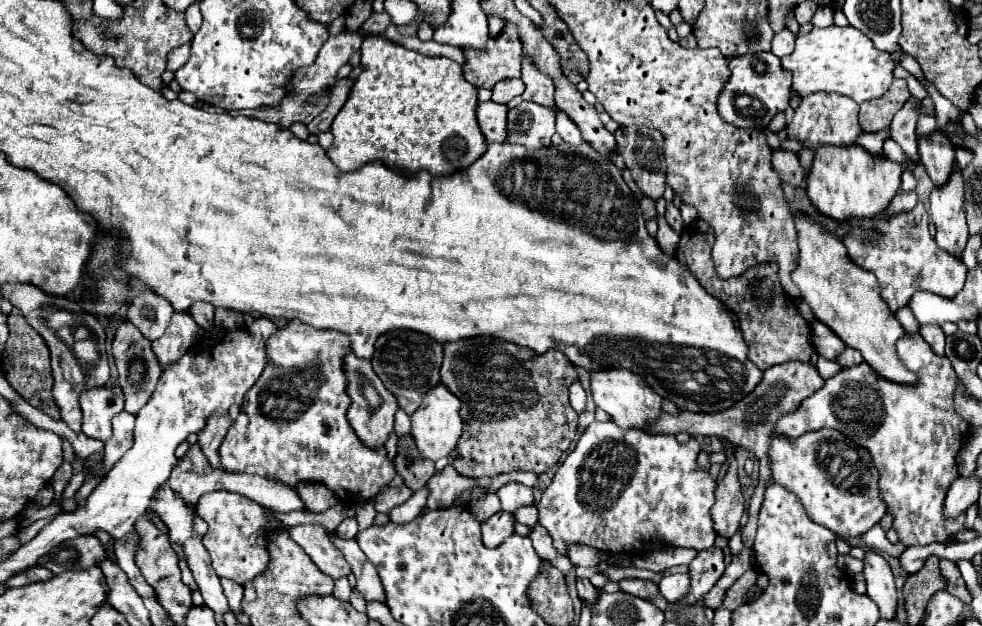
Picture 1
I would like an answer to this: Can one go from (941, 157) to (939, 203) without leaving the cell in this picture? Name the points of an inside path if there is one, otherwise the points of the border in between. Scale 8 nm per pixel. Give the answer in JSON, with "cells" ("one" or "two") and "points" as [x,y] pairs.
{"cells":"two","points":[[935,186],[943,185],[948,180],[948,177],[950,177],[950,175],[952,174],[955,164]]}

